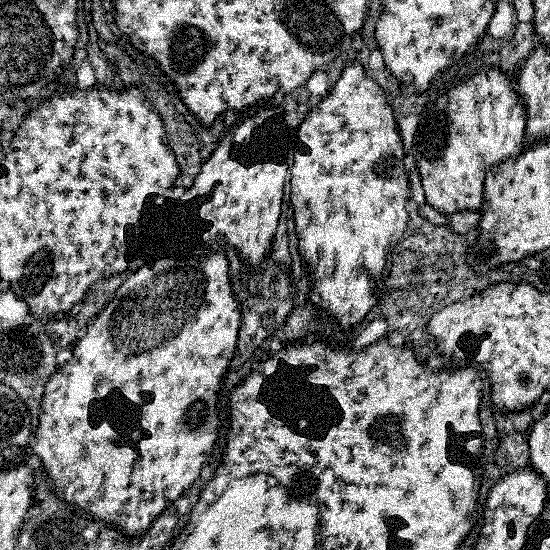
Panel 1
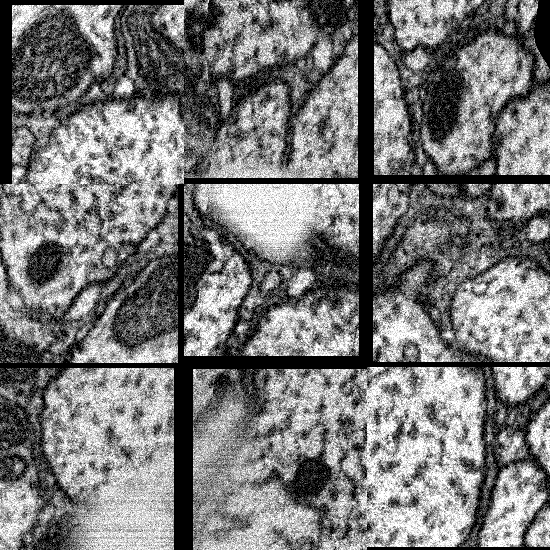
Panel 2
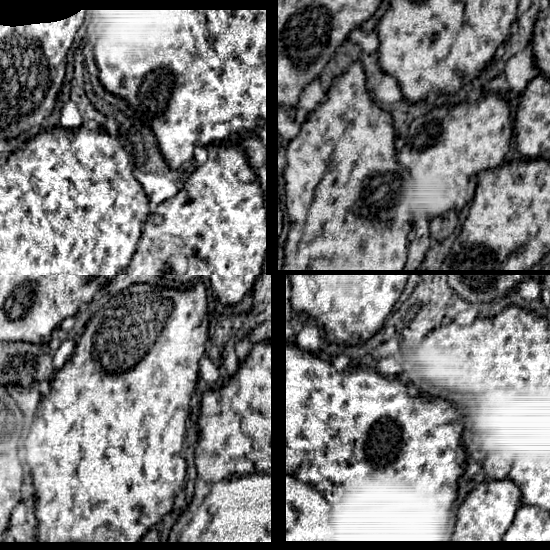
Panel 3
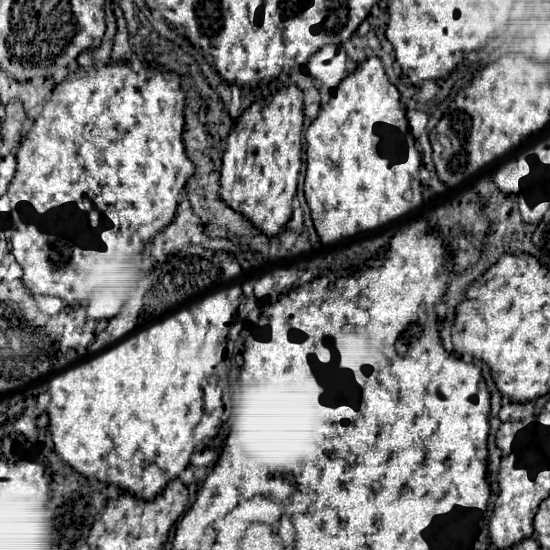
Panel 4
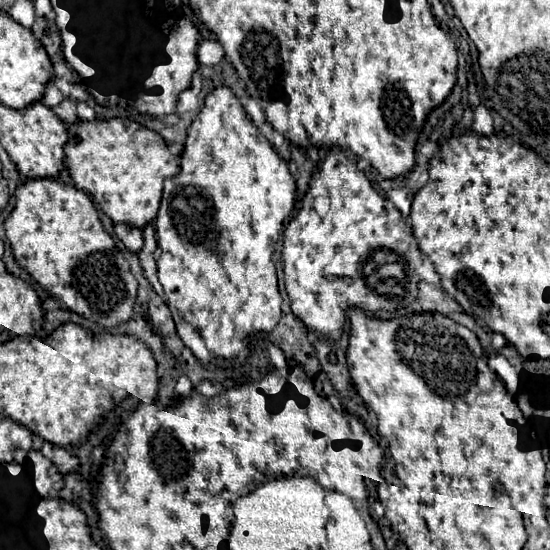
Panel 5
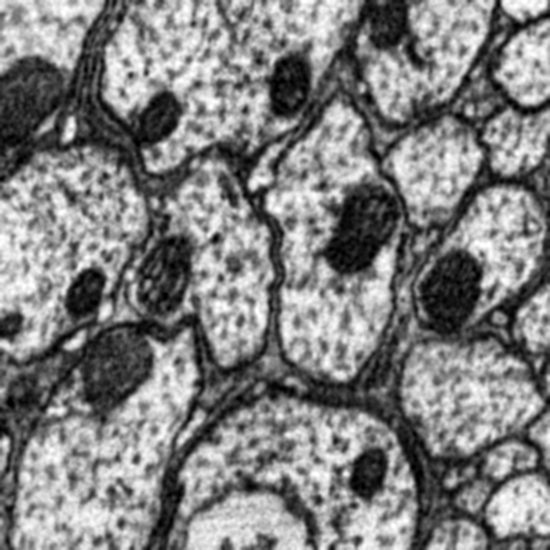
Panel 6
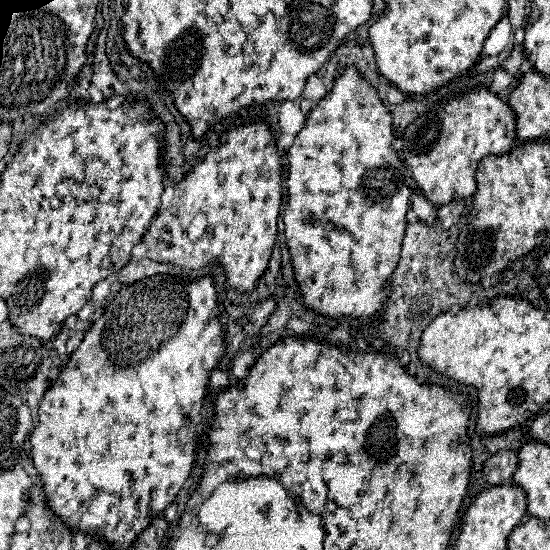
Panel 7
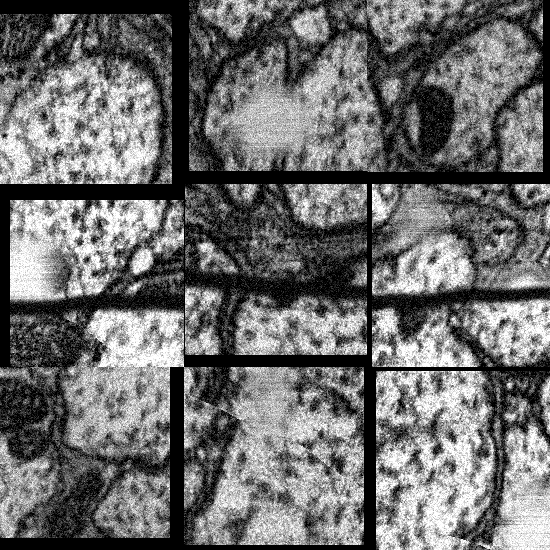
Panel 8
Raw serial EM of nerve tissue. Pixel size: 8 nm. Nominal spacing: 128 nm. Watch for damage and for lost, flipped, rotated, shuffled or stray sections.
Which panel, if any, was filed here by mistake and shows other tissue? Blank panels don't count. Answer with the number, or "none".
none

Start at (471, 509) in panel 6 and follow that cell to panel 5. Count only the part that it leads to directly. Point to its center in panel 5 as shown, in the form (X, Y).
(46, 480)

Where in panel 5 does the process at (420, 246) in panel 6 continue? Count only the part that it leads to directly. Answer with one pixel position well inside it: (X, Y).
(131, 238)

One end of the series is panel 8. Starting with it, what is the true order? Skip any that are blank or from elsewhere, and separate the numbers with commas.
8, 4, 2, 1, 7, 3, 5, 6

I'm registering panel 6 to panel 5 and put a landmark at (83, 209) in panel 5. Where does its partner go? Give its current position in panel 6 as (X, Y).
(478, 200)

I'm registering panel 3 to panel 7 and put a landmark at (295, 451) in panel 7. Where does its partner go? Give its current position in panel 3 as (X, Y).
(302, 446)

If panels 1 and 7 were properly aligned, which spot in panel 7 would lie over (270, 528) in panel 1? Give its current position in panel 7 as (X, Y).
(269, 539)

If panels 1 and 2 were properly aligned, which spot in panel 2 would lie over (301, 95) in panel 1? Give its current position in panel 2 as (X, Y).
(298, 81)

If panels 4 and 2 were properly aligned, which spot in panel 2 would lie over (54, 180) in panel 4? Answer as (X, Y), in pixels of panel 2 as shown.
(65, 183)

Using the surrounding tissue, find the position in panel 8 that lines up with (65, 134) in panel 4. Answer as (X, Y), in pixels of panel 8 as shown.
(32, 149)

